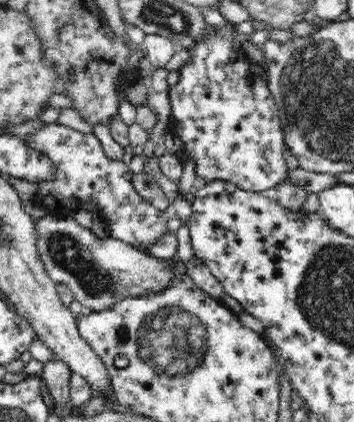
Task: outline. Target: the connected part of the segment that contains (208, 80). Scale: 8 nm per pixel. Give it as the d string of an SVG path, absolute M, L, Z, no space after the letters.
M227 24L227 26L219 26L213 30L213 34L205 36L199 39L190 50L189 61L178 69L179 81L171 86L168 85L169 100L171 103L171 114L170 114L170 124L167 126L167 133L173 134L180 138L183 142L183 149L177 153L177 157L184 164L187 158L192 158L194 160L196 176L200 179L200 183L208 183L214 180L224 180L235 184L240 189L251 192L261 192L262 190L267 190L268 188L275 188L277 184L285 181L288 176L287 164L285 163L285 158L283 158L283 150L285 150L285 131L278 115L278 108L275 99L272 97L271 91L268 89L268 81L263 80L261 74L259 74L260 69L255 68L250 61L245 57L244 54L239 54L239 48L235 46L235 39L241 37L237 31L236 26L232 24Z

